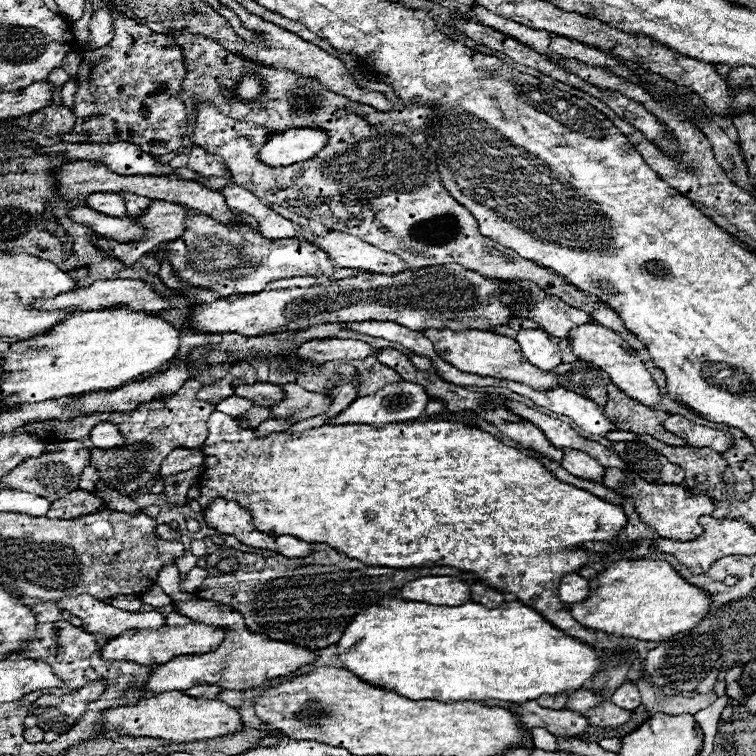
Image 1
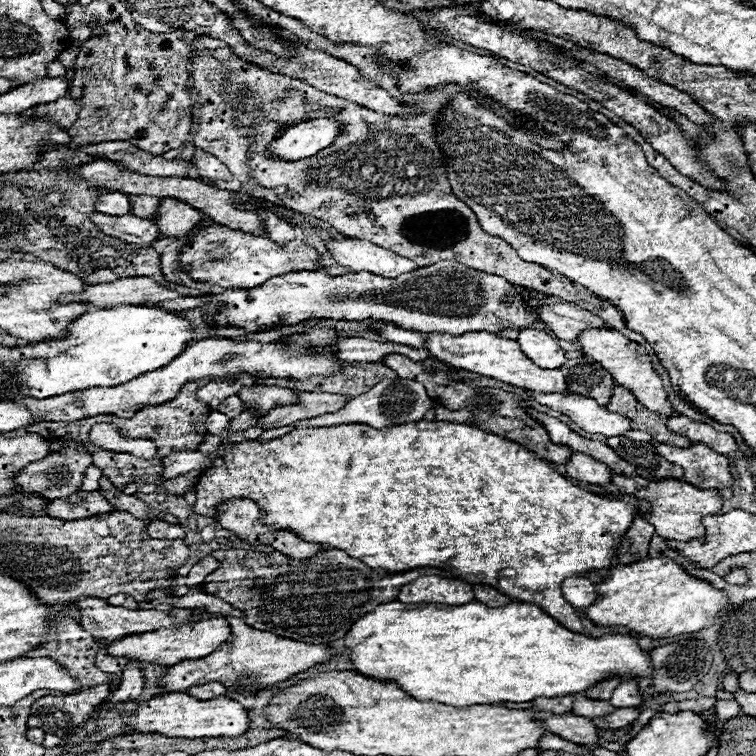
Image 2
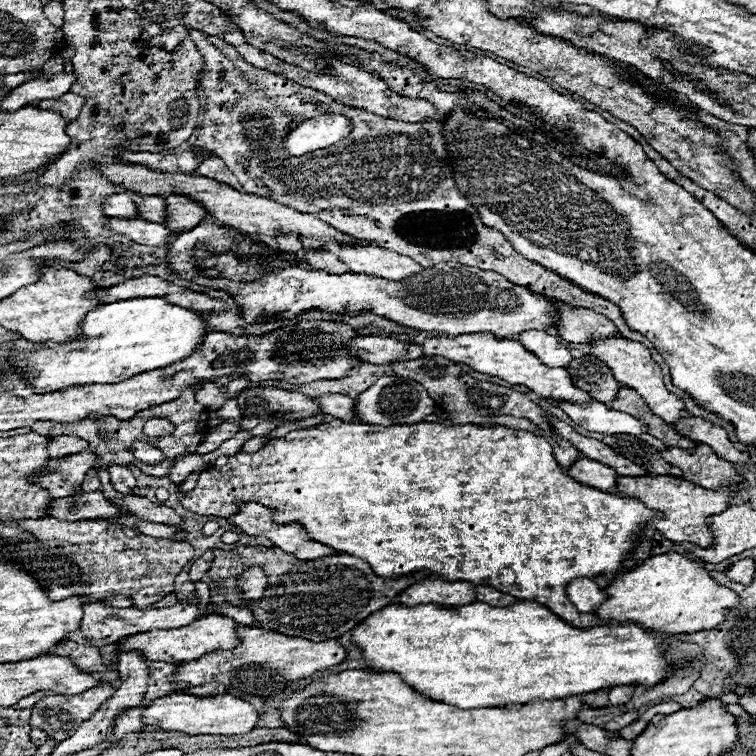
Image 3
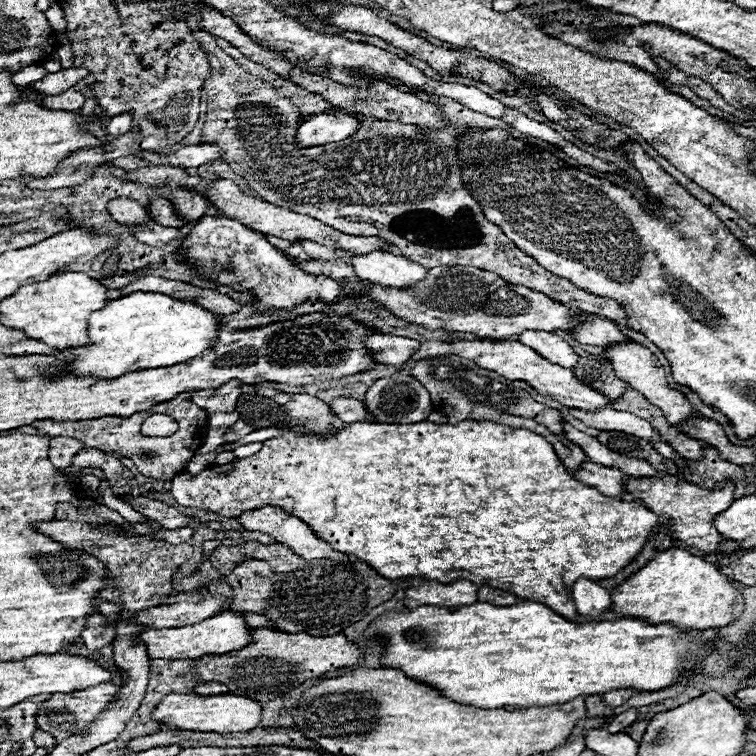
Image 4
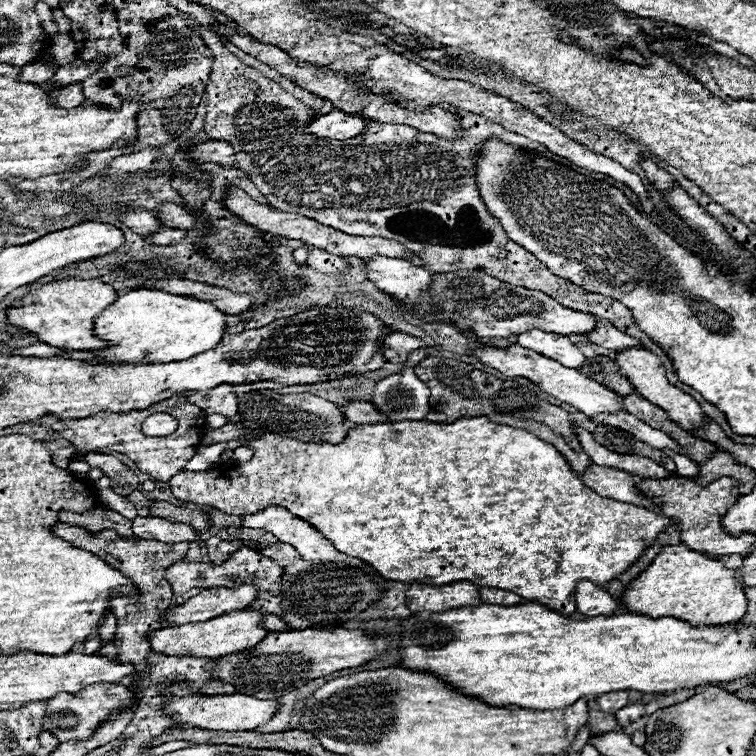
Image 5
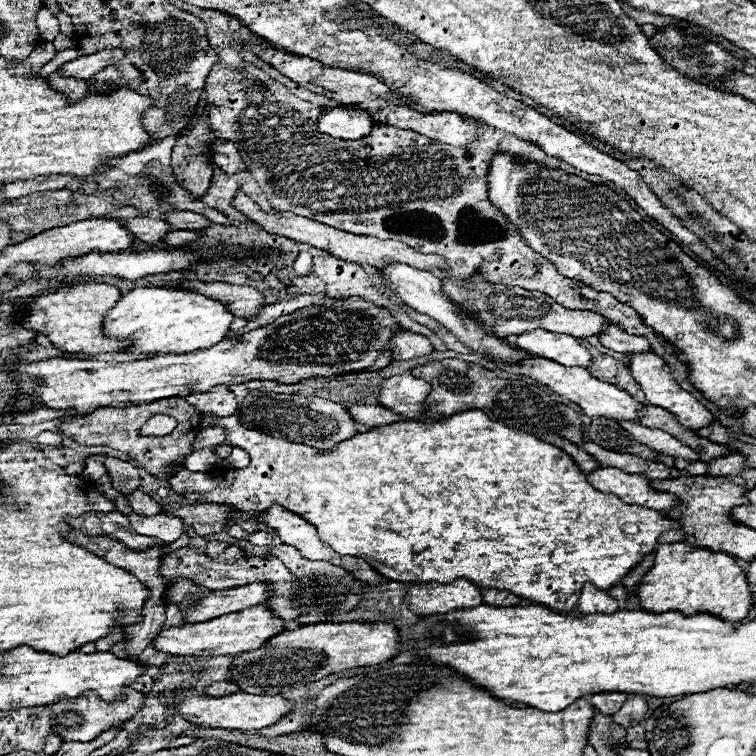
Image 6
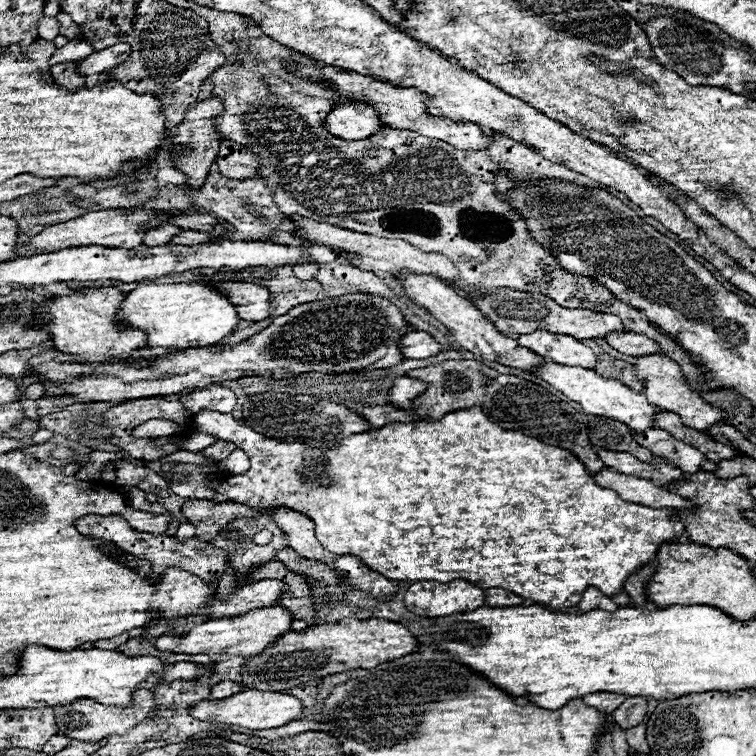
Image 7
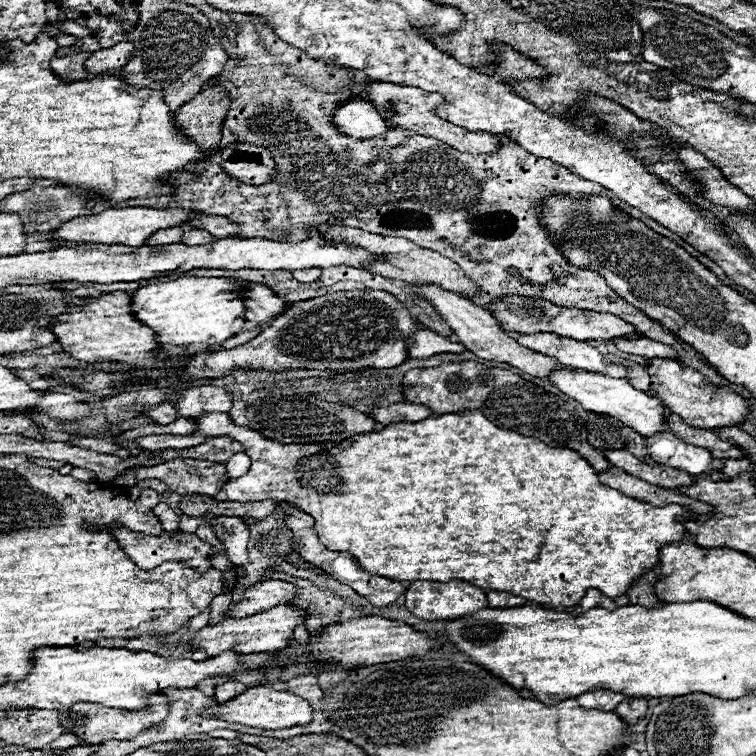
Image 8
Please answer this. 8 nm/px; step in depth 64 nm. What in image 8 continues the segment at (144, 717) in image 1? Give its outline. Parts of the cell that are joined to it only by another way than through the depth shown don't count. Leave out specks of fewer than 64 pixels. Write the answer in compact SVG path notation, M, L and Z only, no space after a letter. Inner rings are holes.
M254 686L248 688L248 692L236 696L236 700L228 700L228 704L218 704L212 708L206 708L204 714L214 714L220 720L244 724L252 728L264 728L264 730L282 730L292 726L308 726L312 722L312 706L302 696L296 696L292 692L280 692L270 690L266 686Z

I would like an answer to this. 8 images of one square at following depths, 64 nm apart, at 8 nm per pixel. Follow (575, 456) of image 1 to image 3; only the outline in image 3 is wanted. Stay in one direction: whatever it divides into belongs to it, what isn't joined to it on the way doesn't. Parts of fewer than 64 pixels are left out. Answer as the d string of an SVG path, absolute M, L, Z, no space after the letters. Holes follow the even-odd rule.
M578 458L578 462L574 462L574 466L568 468L568 474L576 482L582 482L586 486L594 486L606 494L618 494L616 480L620 474L614 468L608 468L604 464L596 464L594 460L588 460L588 458Z

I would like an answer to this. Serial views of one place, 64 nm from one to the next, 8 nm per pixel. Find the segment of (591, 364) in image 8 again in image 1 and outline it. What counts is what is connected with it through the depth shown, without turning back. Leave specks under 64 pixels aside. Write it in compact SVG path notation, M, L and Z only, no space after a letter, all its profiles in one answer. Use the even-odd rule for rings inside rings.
M520 330L516 336L516 342L520 344L524 356L530 360L530 364L542 368L542 370L554 370L558 364L562 364L562 350L556 342L550 340L548 332L544 330Z

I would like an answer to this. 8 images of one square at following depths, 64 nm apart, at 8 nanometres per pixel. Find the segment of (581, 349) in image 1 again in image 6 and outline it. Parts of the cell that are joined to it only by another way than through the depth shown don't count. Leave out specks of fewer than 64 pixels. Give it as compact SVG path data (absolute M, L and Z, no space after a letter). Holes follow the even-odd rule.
M646 352L644 356L628 356L626 364L630 366L630 372L632 376L636 378L636 382L640 384L644 396L646 396L646 402L652 404L652 406L660 406L660 408L666 408L668 412L672 412L678 422L690 430L698 430L698 428L704 428L704 426L710 426L716 422L714 414L704 408L690 392L686 392L684 388L680 388L674 380L674 374L672 374L672 368L660 358L656 356L654 352Z

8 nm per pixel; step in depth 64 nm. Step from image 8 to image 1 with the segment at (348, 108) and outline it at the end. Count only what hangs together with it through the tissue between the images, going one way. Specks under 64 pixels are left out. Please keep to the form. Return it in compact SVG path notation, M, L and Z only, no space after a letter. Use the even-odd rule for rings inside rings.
M290 128L274 134L260 150L260 160L268 166L288 166L316 156L328 144L324 128Z

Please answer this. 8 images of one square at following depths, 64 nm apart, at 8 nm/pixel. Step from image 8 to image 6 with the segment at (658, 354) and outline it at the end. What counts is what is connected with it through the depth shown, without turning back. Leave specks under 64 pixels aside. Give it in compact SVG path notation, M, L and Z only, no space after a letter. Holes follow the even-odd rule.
M608 326L604 328L604 332L600 334L600 344L620 352L620 354L642 354L642 352L650 352L650 342L644 336L632 336L624 330L620 330L618 326Z

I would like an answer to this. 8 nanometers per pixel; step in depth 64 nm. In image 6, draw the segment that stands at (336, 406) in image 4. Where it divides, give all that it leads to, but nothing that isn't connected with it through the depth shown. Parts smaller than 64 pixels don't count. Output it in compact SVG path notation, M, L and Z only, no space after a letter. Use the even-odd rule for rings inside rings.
M372 404L352 406L350 414L358 424L366 424L366 426L384 426L384 424L404 420L400 414L394 414L392 410L388 410L384 406L372 406Z

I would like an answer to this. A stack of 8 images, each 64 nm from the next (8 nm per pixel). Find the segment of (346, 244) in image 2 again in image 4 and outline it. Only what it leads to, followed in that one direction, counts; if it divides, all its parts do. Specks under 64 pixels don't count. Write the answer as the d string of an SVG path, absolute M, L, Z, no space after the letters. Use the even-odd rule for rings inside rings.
M370 252L356 254L352 260L356 274L362 280L372 284L380 284L384 288L400 288L408 290L426 278L426 268L404 258L394 256L390 252Z

